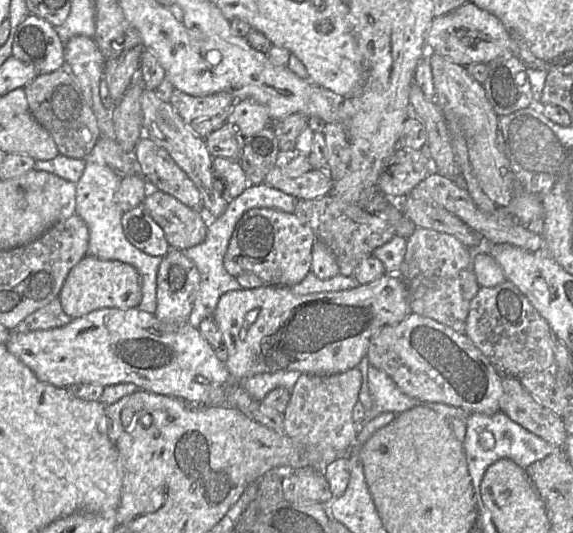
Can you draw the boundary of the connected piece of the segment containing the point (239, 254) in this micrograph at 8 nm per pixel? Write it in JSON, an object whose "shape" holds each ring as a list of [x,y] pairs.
{"shape":[[[253,208],[245,212],[237,222],[223,265],[234,277],[251,272],[265,284],[291,288],[302,281],[311,270],[315,240],[313,230],[294,213],[272,208]]]}

